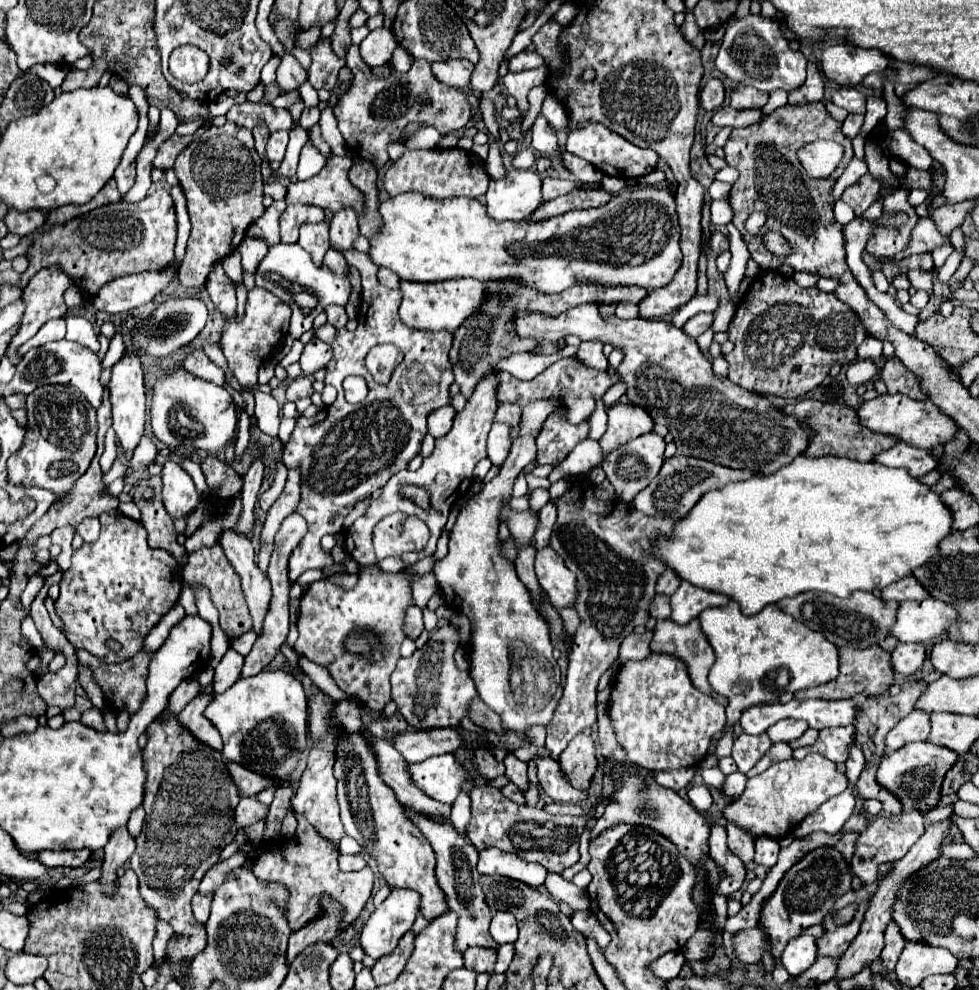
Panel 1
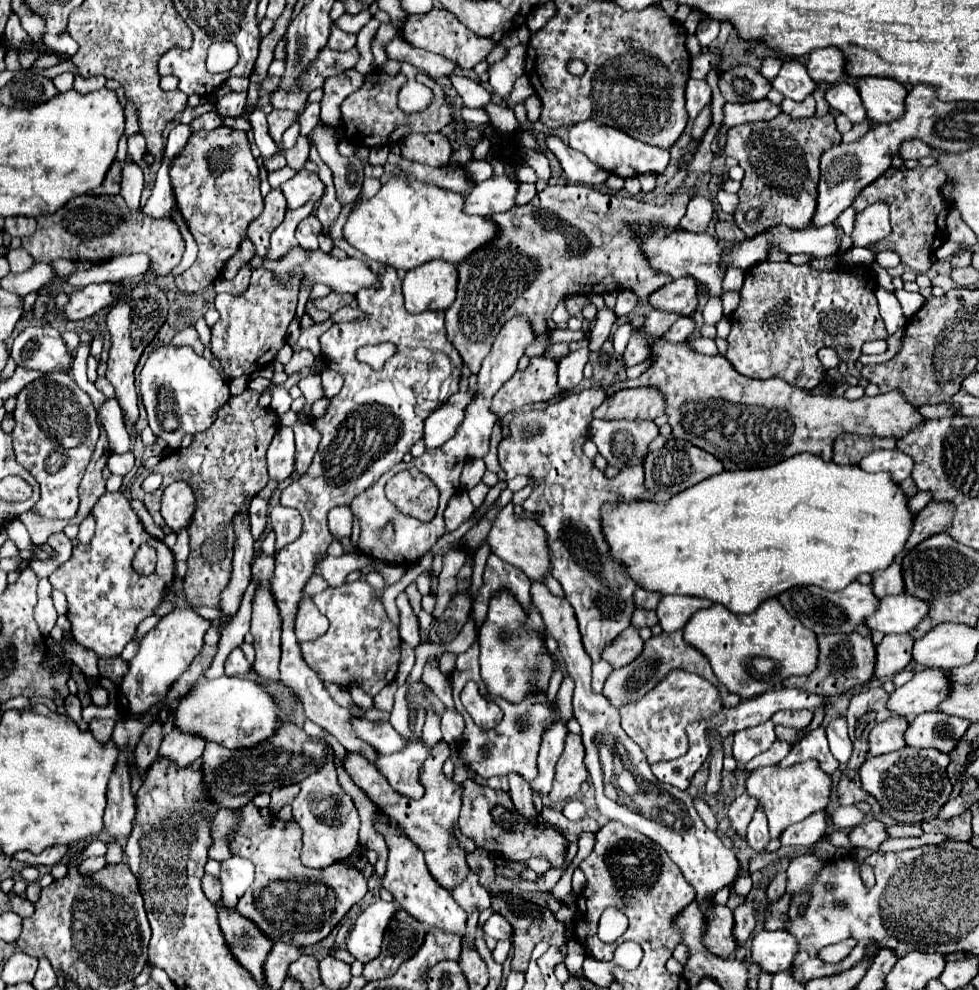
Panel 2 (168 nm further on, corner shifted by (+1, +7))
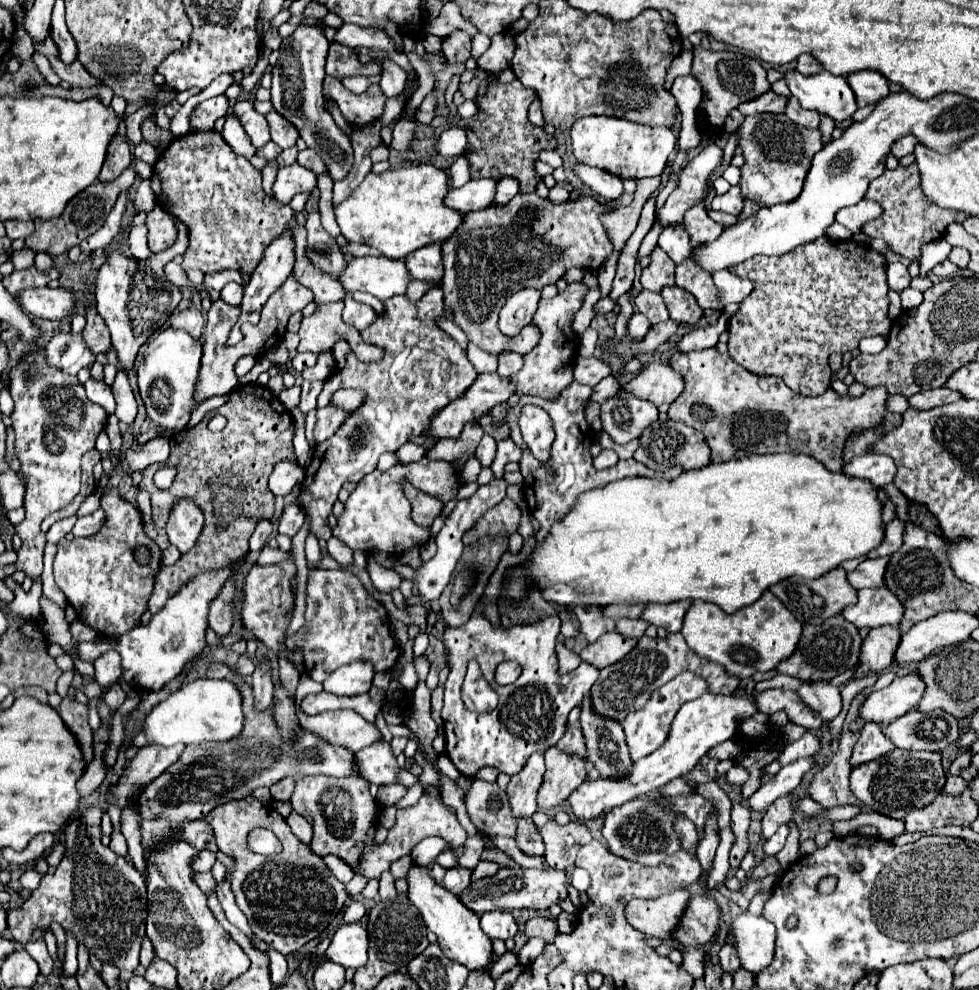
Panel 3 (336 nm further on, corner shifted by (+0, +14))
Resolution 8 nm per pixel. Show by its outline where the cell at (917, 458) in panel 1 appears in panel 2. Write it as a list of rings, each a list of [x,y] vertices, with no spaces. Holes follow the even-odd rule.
[[[879,449],[871,455],[867,455],[861,463],[859,463],[865,471],[887,471],[893,475],[895,483],[905,481],[907,477],[911,477],[913,471],[913,459],[899,451],[899,449]]]

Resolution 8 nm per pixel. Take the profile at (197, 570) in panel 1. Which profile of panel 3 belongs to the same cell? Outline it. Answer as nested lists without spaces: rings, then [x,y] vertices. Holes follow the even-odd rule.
[[[260,384],[240,386],[232,392],[232,400],[218,410],[226,418],[226,428],[222,432],[208,430],[208,422],[214,416],[212,410],[198,426],[170,436],[170,458],[166,464],[178,468],[172,488],[164,492],[154,486],[154,466],[148,466],[142,474],[140,490],[148,490],[152,494],[152,520],[156,528],[166,526],[168,514],[174,502],[180,498],[198,498],[198,508],[206,518],[196,546],[188,550],[188,554],[182,554],[176,564],[160,568],[154,582],[154,592],[148,600],[150,614],[162,610],[166,600],[172,598],[192,576],[204,570],[224,568],[248,554],[248,540],[258,520],[270,520],[274,516],[274,494],[268,488],[270,472],[282,460],[296,462],[292,446],[296,428],[292,414],[268,388],[262,388]]]

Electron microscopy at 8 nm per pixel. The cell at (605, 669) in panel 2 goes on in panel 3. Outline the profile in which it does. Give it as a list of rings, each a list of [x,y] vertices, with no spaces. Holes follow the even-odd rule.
[[[476,610],[472,618],[458,626],[446,628],[444,646],[448,654],[448,680],[444,692],[442,720],[446,736],[446,756],[454,760],[458,772],[466,778],[474,778],[476,772],[484,766],[498,768],[506,774],[518,774],[524,768],[526,760],[538,752],[546,750],[550,744],[556,744],[564,730],[568,712],[586,696],[598,678],[598,668],[582,662],[576,670],[568,674],[558,672],[556,658],[556,636],[560,632],[560,620],[544,618],[530,626],[514,626],[508,630],[492,628],[492,624]],[[476,658],[480,670],[488,684],[498,692],[500,704],[492,714],[474,714],[464,708],[460,698],[460,686],[464,680],[464,666]],[[504,660],[516,660],[522,666],[522,674],[516,684],[498,686],[494,680],[494,670]]]

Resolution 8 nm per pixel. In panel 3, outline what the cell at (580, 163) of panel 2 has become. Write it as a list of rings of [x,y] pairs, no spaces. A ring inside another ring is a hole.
[[[576,164],[574,172],[584,180],[584,184],[588,184],[604,200],[618,200],[624,192],[622,180],[618,180],[618,176],[610,176],[608,172],[602,172],[600,168],[590,168],[586,164]]]

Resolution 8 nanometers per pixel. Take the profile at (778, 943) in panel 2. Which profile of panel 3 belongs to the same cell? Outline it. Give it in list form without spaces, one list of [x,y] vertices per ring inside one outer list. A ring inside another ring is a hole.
[[[740,912],[728,922],[726,932],[744,970],[758,974],[770,966],[770,960],[774,958],[774,924],[762,916]]]

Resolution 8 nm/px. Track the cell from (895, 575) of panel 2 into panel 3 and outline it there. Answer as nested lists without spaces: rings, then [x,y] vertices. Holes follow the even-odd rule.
[[[866,558],[858,564],[854,572],[848,572],[848,582],[852,588],[880,588],[884,586],[884,572],[886,572],[888,558]]]

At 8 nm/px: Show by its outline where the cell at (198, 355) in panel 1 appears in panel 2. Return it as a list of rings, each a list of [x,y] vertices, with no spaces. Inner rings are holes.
[[[191,325],[191,327],[185,327],[183,331],[179,331],[179,333],[173,337],[171,343],[175,343],[177,347],[189,345],[189,347],[193,347],[193,349],[197,351],[197,355],[203,355],[203,345],[201,345],[199,333],[197,333],[197,329],[195,329],[193,325]]]

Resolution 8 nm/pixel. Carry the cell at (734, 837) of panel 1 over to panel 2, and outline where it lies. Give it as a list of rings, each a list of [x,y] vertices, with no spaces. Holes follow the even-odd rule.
[[[741,795],[741,797],[737,797],[731,803],[731,807],[729,807],[729,819],[731,819],[731,827],[737,831],[737,835],[745,837],[747,825],[751,823],[755,809],[757,809],[757,801],[749,799],[747,795]]]

